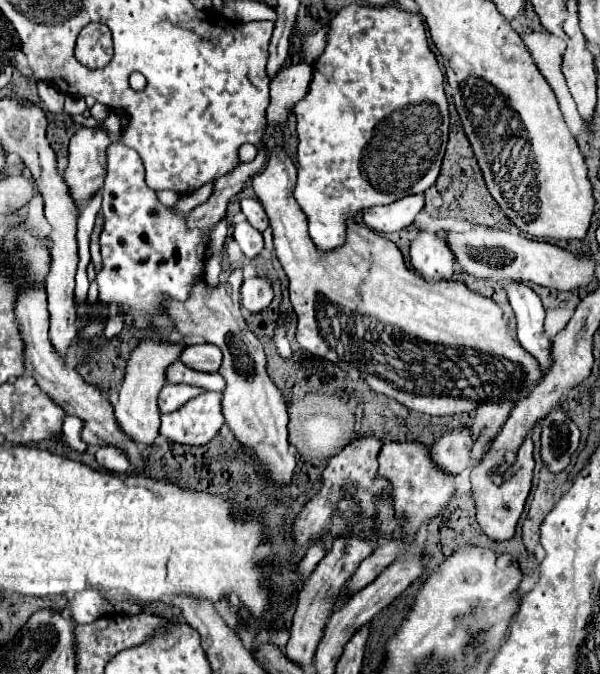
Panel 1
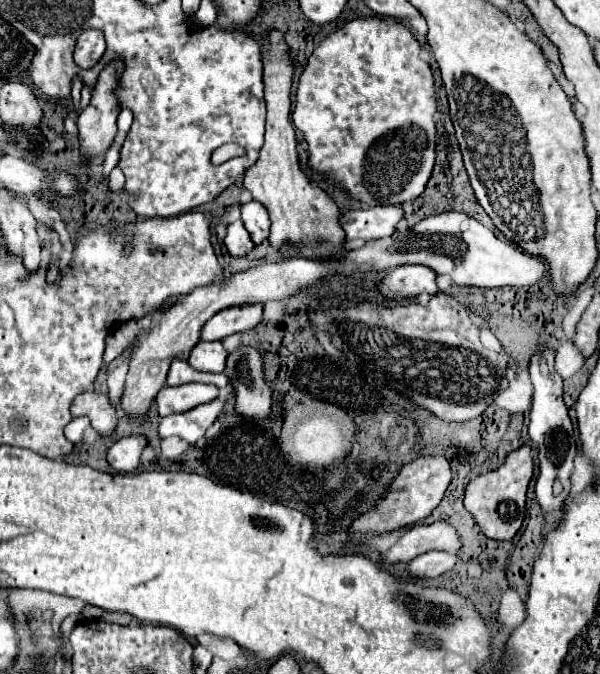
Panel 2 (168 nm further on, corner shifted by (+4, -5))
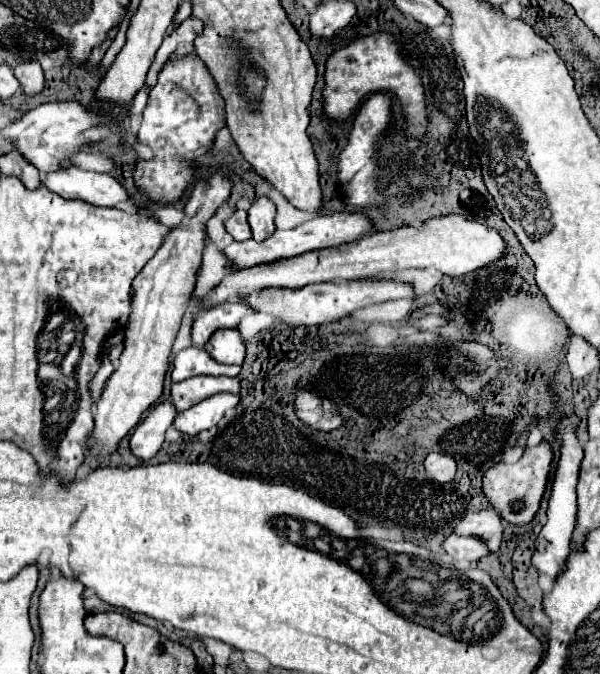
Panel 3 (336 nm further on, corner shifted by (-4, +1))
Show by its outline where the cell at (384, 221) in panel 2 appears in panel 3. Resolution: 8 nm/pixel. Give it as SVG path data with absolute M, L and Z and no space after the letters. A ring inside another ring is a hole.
M323 213L323 215L317 215L317 217L297 225L295 229L275 231L263 243L257 243L253 239L243 241L243 243L231 243L229 247L225 247L223 253L235 263L235 269L243 269L243 267L253 267L257 263L271 263L271 261L277 261L283 257L295 257L295 255L315 251L315 249L345 245L345 243L351 243L351 241L363 237L371 229L373 229L373 221L363 213Z

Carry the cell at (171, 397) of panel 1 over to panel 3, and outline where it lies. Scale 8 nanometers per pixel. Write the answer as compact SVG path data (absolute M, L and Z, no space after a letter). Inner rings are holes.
M191 377L171 385L171 397L177 411L185 411L195 403L217 393L239 393L237 377Z

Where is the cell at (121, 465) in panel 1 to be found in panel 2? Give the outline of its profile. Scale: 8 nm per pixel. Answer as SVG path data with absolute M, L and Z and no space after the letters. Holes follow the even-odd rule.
M131 435L115 441L109 447L107 461L111 467L115 467L121 473L131 473L139 465L139 457L147 445L147 439L143 435Z

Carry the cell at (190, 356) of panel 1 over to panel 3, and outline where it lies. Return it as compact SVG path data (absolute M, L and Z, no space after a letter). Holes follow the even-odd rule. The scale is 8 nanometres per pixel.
M219 329L211 335L205 351L223 365L241 365L245 357L245 345L237 329Z

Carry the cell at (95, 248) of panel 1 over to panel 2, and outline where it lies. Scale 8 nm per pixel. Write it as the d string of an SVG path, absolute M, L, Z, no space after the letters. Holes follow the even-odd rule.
M116 166L110 173L108 186L111 193L119 192L120 194L125 194L123 185L125 183L125 176L121 169Z

